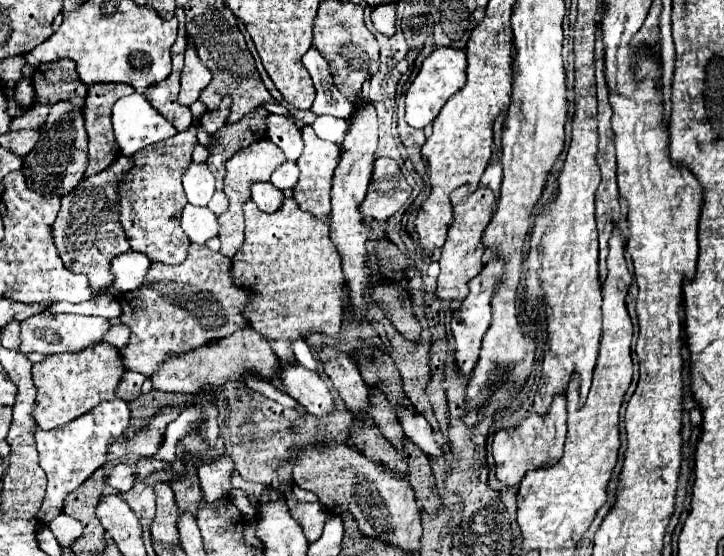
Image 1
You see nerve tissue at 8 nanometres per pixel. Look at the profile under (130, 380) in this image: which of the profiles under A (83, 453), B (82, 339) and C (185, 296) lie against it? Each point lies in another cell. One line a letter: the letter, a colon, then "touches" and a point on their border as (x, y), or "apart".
A: touches (121, 399)
B: apart
C: touches (135, 371)

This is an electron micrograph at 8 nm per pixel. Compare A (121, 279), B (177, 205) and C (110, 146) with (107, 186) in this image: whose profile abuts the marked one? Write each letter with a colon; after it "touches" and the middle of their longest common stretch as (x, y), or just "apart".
A: touches (110, 266)
B: touches (119, 204)
C: touches (103, 169)

